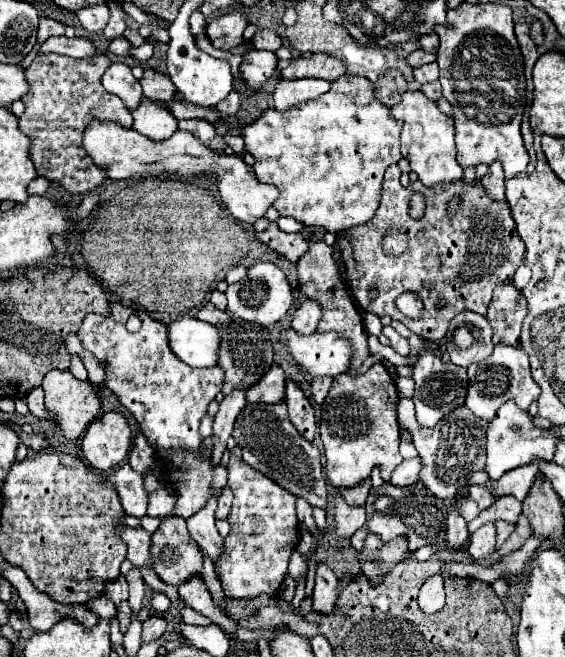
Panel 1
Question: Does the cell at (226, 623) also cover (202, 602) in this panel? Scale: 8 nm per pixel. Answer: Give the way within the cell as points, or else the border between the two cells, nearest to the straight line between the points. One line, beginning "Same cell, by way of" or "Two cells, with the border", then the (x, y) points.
Same cell, by way of (214, 614)

